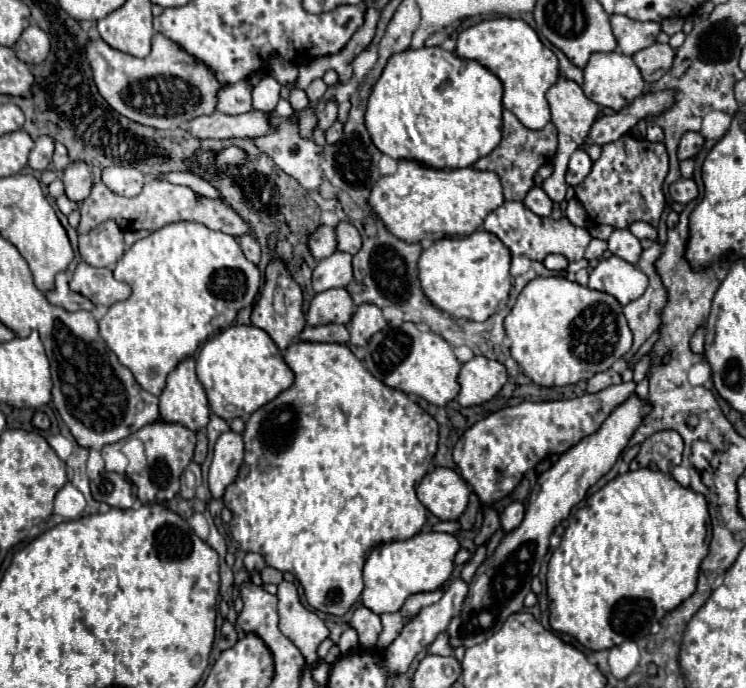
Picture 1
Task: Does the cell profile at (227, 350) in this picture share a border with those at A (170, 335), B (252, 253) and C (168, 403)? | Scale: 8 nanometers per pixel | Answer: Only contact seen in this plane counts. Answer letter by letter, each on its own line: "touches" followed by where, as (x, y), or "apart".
A: touches (212, 335)
B: apart
C: touches (202, 385)

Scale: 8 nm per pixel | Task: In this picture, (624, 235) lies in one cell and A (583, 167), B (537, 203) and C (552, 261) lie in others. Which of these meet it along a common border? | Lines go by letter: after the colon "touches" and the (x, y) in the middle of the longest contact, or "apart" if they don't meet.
A: apart
B: apart
C: apart

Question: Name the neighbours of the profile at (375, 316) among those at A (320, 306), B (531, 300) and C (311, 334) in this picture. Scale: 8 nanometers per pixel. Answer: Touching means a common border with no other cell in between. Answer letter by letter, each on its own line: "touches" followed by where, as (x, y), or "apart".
A: touches (351, 316)
B: apart
C: touches (348, 334)

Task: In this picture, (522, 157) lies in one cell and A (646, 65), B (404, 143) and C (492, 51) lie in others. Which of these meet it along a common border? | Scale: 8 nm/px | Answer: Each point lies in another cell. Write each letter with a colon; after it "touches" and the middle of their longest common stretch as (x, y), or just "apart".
A: apart
B: touches (499, 141)
C: touches (521, 122)

